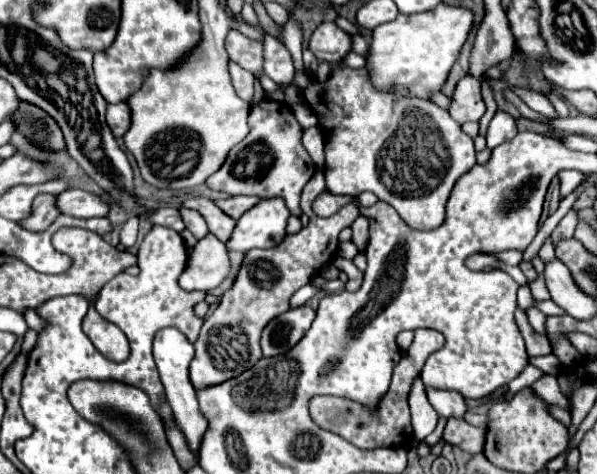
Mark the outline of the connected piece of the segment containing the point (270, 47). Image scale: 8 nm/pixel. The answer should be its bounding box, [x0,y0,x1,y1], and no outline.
[264,36,294,84]

